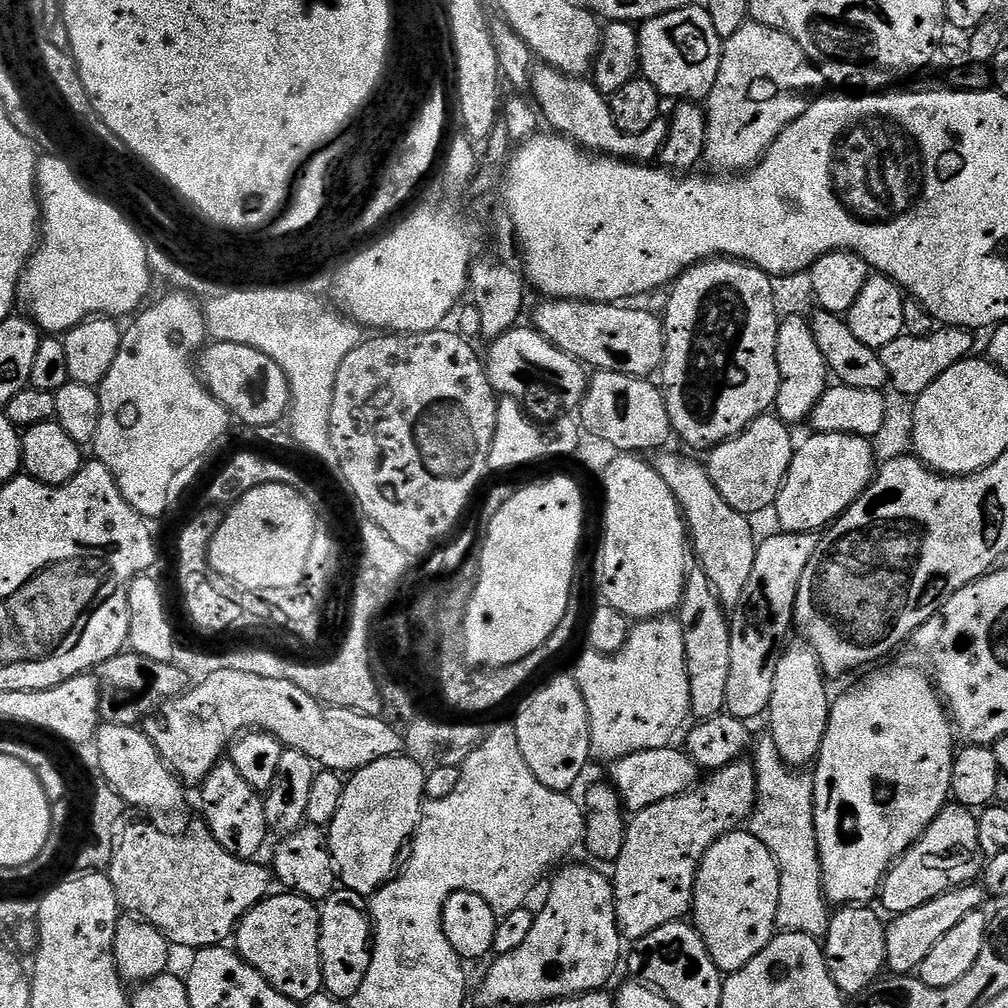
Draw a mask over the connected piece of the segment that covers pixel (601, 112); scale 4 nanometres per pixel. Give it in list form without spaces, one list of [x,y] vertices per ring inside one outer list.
[[[541,63],[532,69],[531,99],[539,115],[553,133],[565,136],[581,149],[601,156],[611,156],[629,162],[652,162],[659,157],[668,137],[668,121],[661,118],[642,134],[626,134],[618,130],[614,114],[608,105],[609,97],[602,95],[591,79],[569,76],[550,64]]]

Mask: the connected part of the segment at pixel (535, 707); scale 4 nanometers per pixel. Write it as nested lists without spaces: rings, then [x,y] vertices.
[[[575,675],[556,676],[537,692],[530,693],[516,712],[518,750],[522,750],[522,758],[526,758],[526,766],[530,766],[534,778],[555,792],[571,793],[588,759],[594,756],[588,717],[590,704],[584,701],[584,696],[585,689],[580,687]]]

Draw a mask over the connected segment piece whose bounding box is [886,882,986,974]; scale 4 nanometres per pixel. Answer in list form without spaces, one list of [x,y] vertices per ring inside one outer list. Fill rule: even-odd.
[[[973,882],[963,884],[960,888],[953,888],[951,892],[942,894],[914,910],[893,915],[886,924],[888,929],[886,934],[887,967],[893,968],[896,971],[893,973],[896,974],[915,973],[926,958],[926,954],[930,954],[930,950],[934,950],[935,944],[947,932],[954,930],[954,926],[958,926],[958,922],[962,922],[962,918],[966,918],[966,914],[981,911],[985,907],[984,900],[986,901],[986,893],[983,887],[979,883]]]

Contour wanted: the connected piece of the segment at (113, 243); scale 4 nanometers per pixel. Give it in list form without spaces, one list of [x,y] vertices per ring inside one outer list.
[[[48,156],[45,160],[43,157],[37,163],[36,187],[42,209],[42,239],[20,275],[16,304],[29,308],[24,309],[29,313],[37,311],[35,323],[48,334],[66,333],[93,318],[131,317],[149,299],[154,288],[150,248],[147,243],[140,244],[141,233],[131,221],[120,221],[120,216],[115,216],[112,208],[108,208],[103,195],[88,189],[72,173],[71,166],[56,156]]]

